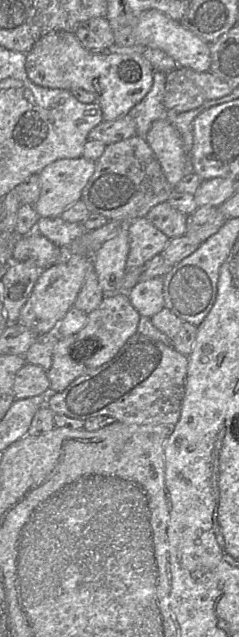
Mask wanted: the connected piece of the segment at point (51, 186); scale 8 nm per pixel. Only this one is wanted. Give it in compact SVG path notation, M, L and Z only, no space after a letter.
M81 156L59 159L44 167L38 174L40 196L33 205L38 217L60 217L65 209L80 201L95 166L96 162Z

